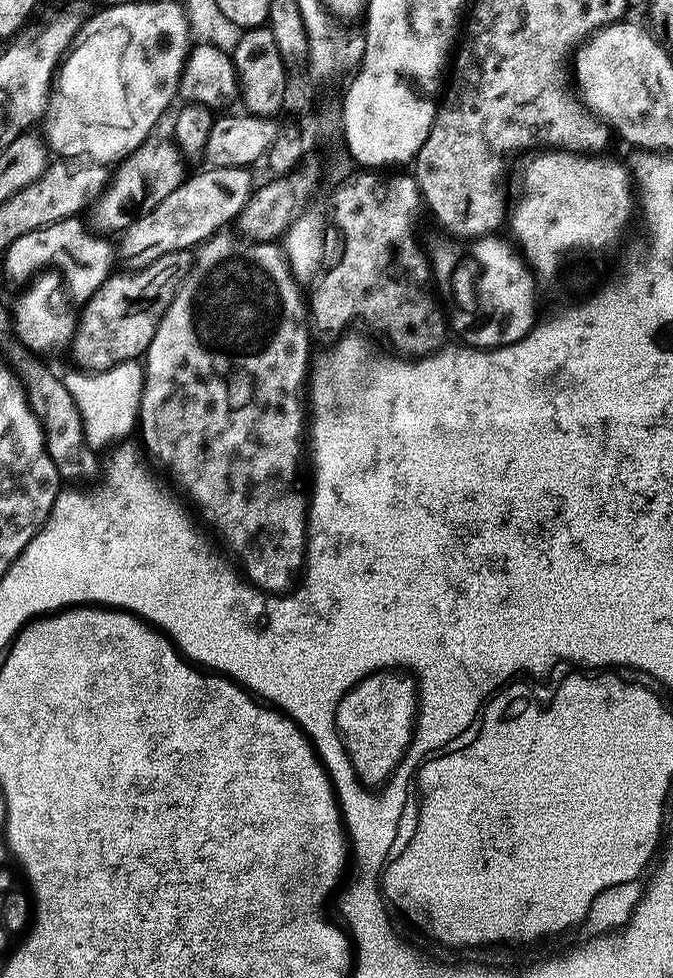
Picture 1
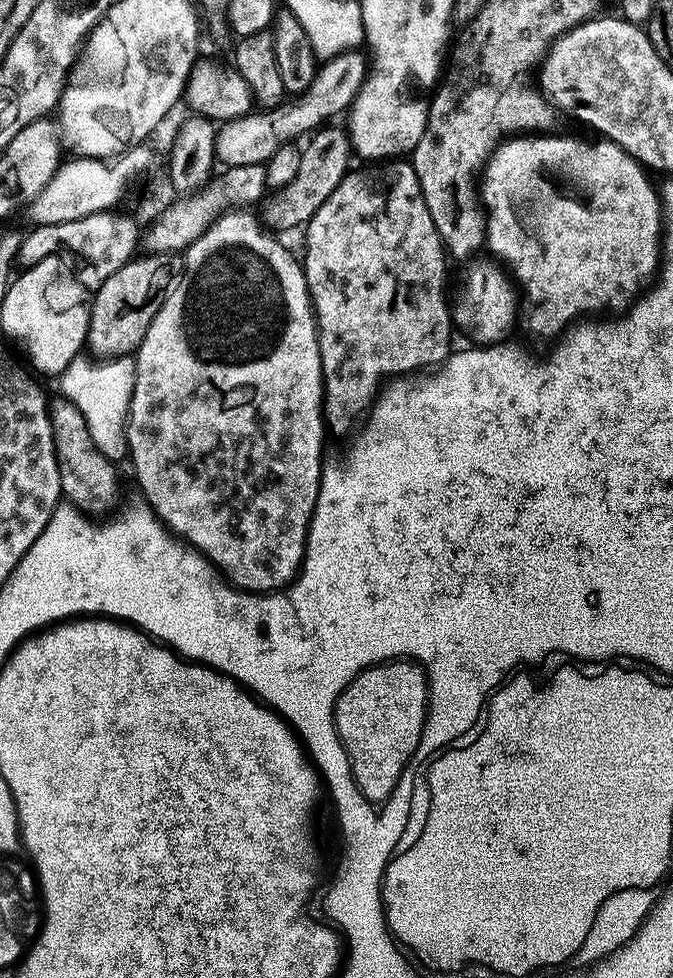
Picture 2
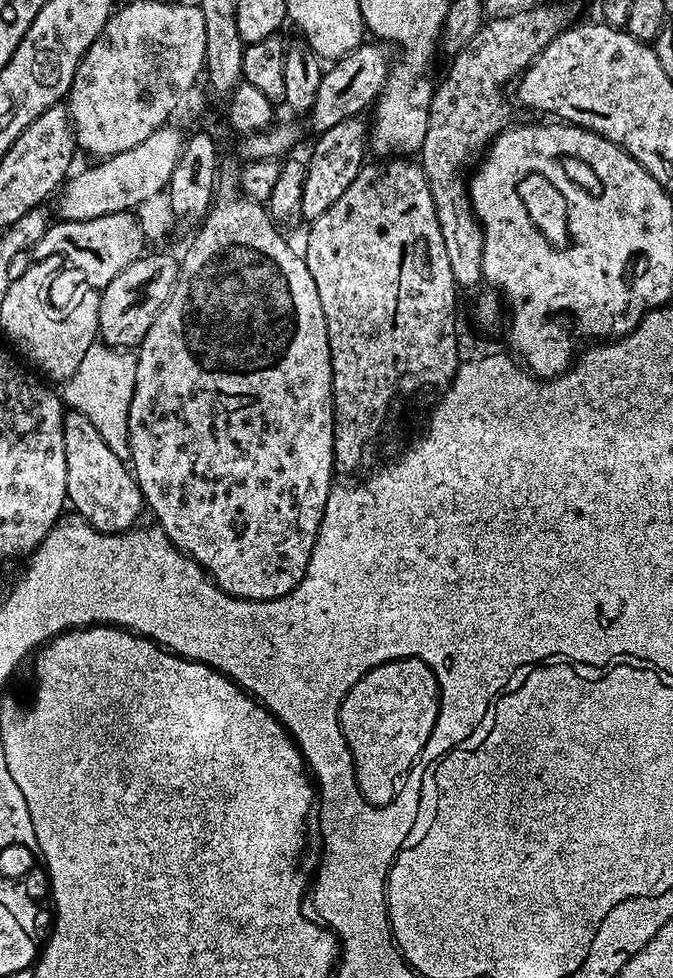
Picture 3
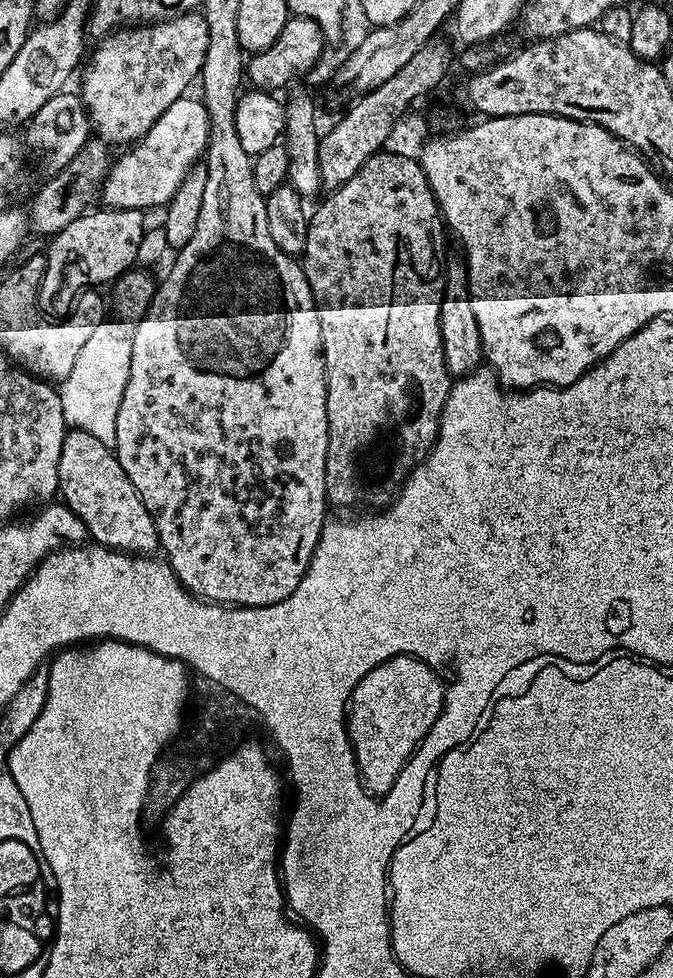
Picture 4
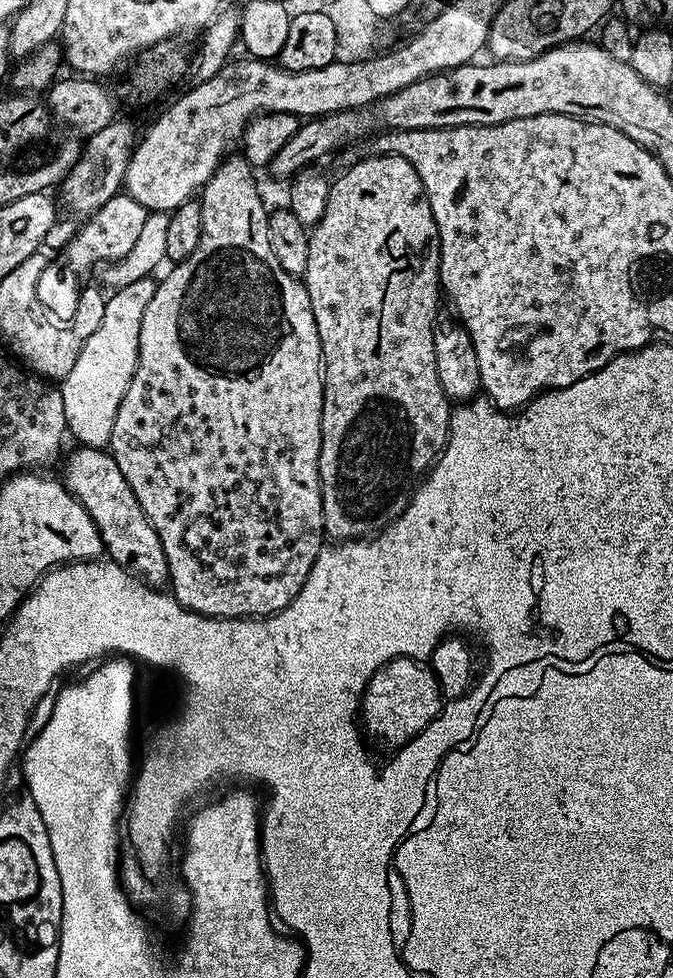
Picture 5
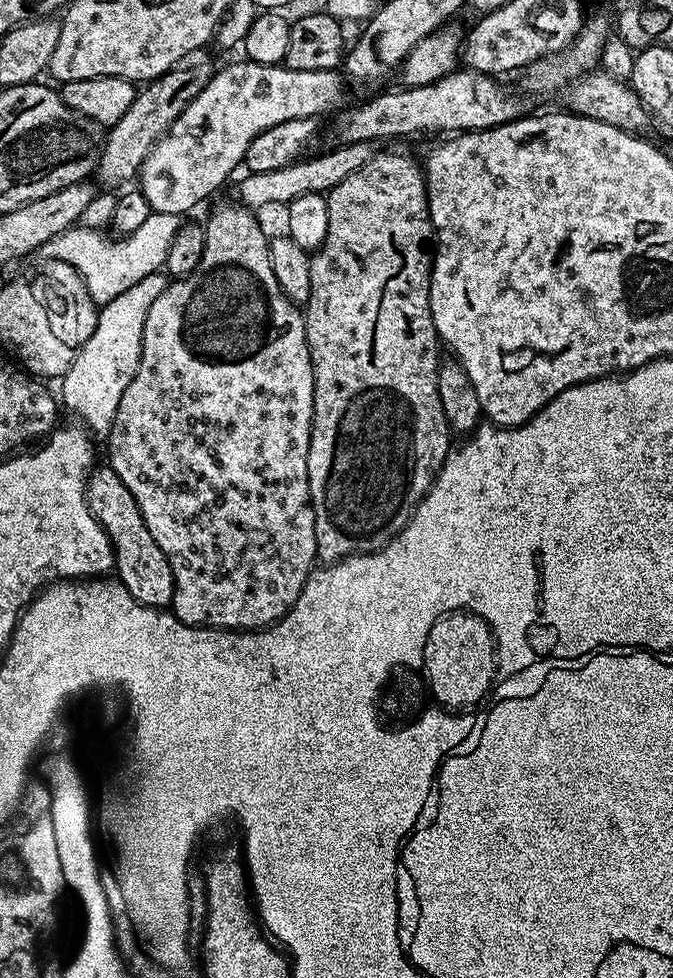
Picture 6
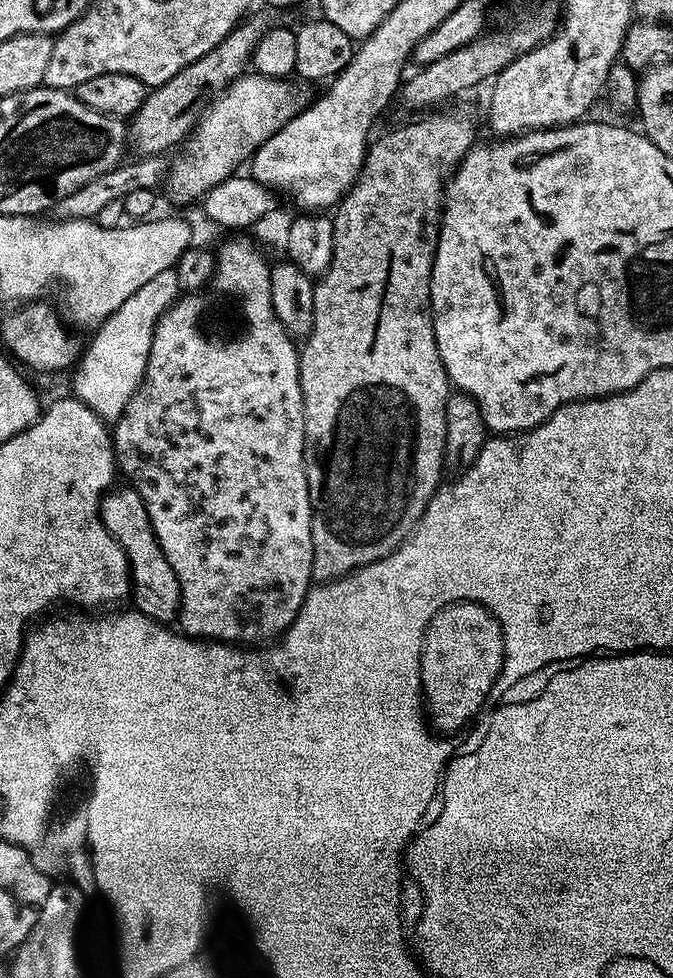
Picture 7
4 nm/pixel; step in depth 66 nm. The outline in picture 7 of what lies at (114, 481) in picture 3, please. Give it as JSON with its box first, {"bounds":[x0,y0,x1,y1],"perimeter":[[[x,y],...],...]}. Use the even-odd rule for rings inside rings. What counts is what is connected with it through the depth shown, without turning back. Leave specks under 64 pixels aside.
{"bounds":[100,487,181,624],"perimeter":[[[131,487],[109,491],[101,497],[100,518],[111,536],[122,546],[127,556],[131,580],[132,602],[137,611],[163,624],[177,619],[181,604],[181,586],[174,568],[167,561],[165,552],[154,534],[153,524],[146,513],[141,496]]]}

